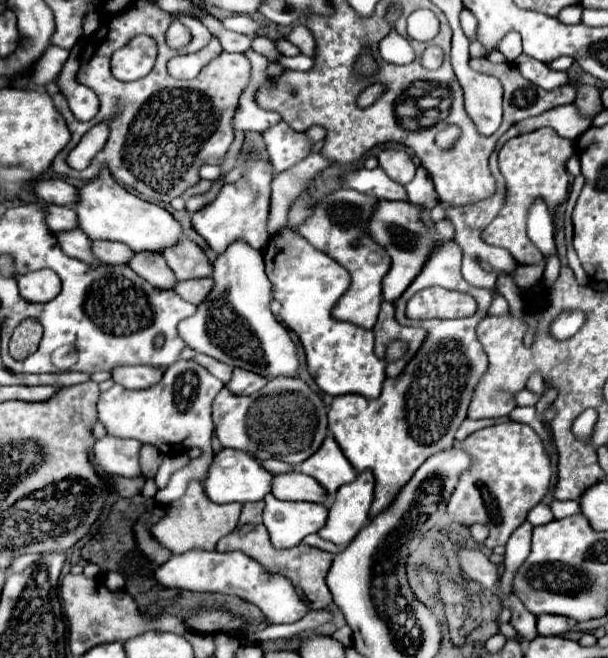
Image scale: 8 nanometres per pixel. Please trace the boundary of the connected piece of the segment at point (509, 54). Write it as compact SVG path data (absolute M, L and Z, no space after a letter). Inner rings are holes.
M508 33L504 35L504 39L498 45L498 51L506 57L506 61L514 61L520 53L522 53L522 43L520 43L520 35L518 33Z

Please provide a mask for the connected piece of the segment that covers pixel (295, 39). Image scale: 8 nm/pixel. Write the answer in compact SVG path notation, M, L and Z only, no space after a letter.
M296 25L284 39L294 43L302 55L308 55L308 57L314 55L314 37L304 25Z

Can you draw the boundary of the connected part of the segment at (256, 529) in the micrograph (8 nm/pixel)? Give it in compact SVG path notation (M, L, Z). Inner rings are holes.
M262 501L258 503L246 503L242 507L242 515L240 515L240 521L236 525L236 529L222 537L216 545L218 551L226 553L226 551L242 551L244 555L252 557L254 561L258 561L268 573L274 573L274 575L282 575L286 579L290 579L290 583L294 585L294 589L298 591L300 599L310 607L310 609L324 609L326 605L332 603L332 597L330 597L330 591L326 587L326 573L332 565L332 553L326 553L326 551L320 551L316 547L310 547L310 545L296 545L296 547L290 547L290 549L274 549L272 543L270 543L270 537L266 533L266 527L262 525Z

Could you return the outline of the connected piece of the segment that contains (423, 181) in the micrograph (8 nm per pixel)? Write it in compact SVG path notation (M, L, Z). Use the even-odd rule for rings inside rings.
M418 167L414 179L406 185L408 199L413 204L419 204L427 209L434 208L439 203L438 193L434 189L434 183L426 169Z

